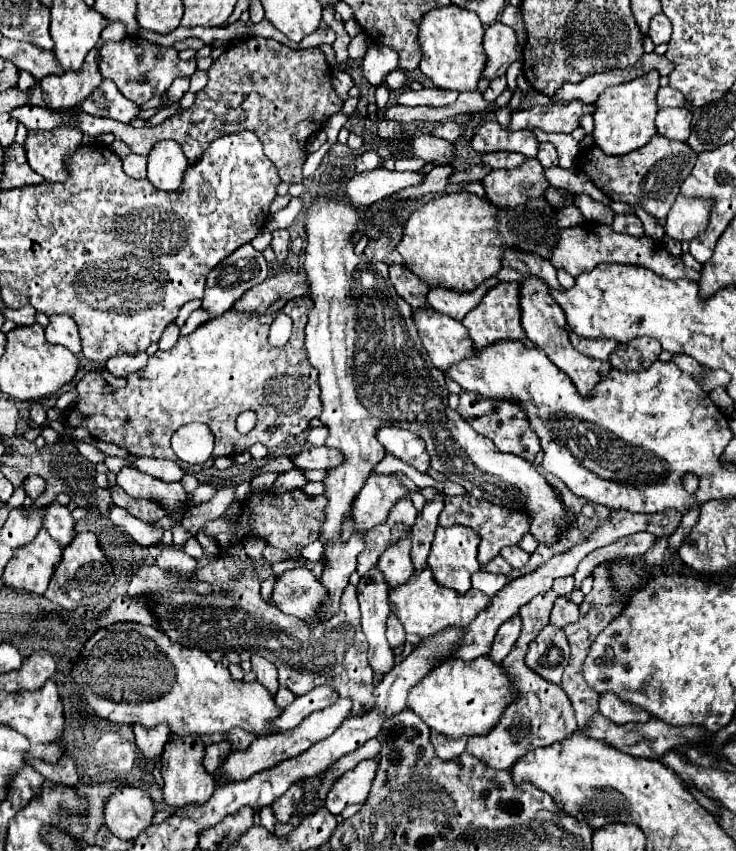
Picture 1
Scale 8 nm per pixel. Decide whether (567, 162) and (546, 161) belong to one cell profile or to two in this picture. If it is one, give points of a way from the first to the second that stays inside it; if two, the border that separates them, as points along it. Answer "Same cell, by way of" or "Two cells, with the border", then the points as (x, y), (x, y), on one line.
Two cells, with the border (540, 142), (551, 142), (553, 143), (553, 145), (555, 145), (558, 153), (558, 166)

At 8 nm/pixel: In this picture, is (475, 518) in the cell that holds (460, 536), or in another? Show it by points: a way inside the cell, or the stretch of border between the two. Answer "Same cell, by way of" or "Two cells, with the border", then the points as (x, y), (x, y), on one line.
Two cells, with the border (438, 526), (452, 527), (464, 525), (475, 531), (480, 537), (478, 560), (482, 566)

